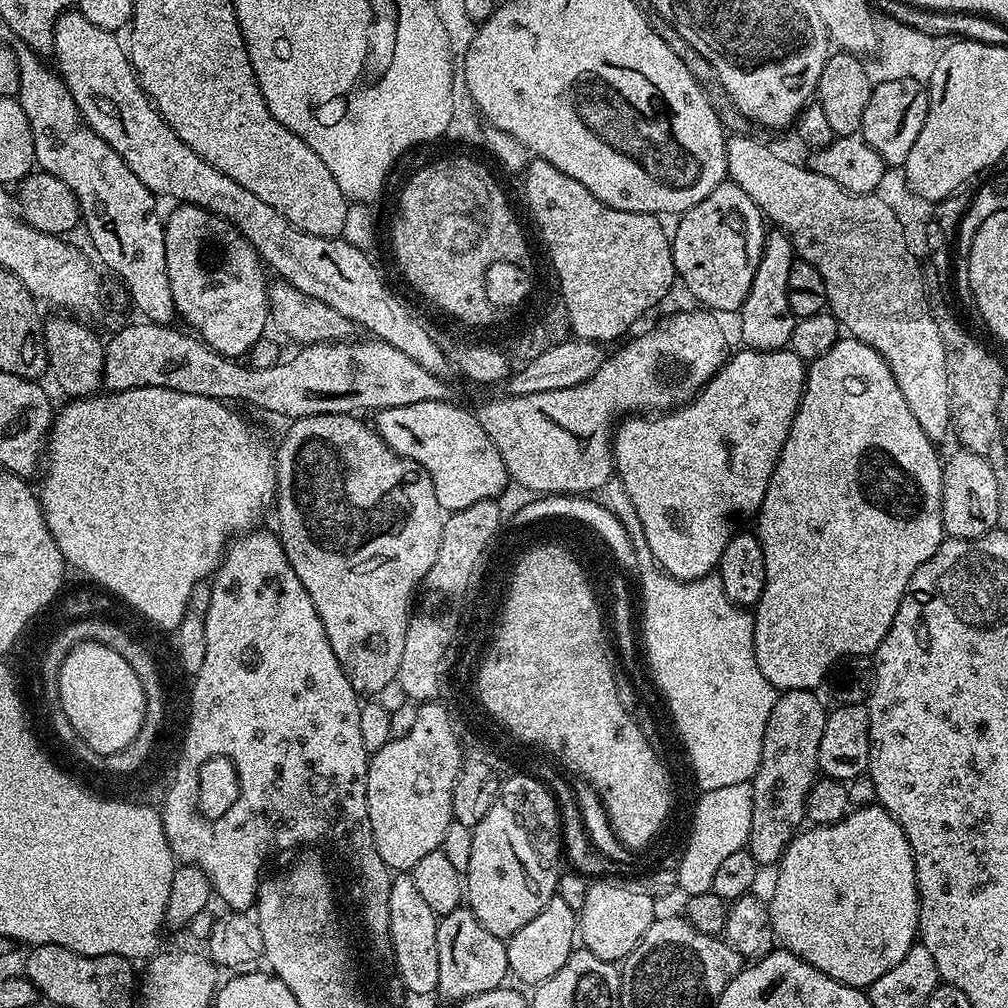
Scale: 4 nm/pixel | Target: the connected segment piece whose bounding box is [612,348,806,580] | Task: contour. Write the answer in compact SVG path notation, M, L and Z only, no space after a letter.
M744 348L739 351L733 351L729 355L722 367L714 374L714 378L693 400L663 414L629 415L627 418L621 419L614 428L612 458L615 475L622 482L626 494L630 494L630 502L634 502L638 522L642 522L642 530L646 530L646 542L650 542L650 552L654 554L656 563L676 580L697 580L709 575L719 565L722 550L726 550L726 542L730 542L730 538L736 535L738 529L743 525L740 523L748 515L751 517L753 514L759 513L762 498L766 498L766 486L774 474L774 466L782 454L782 446L790 434L794 414L798 410L800 399L804 393L806 361L798 354L794 354L788 348L779 348L773 352L759 352L753 348Z

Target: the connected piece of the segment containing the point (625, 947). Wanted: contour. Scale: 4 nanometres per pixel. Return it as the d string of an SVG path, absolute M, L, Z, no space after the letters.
M600 878L589 883L586 890L586 903L578 913L578 940L590 954L603 960L622 962L632 953L634 946L638 946L642 934L650 930L653 920L657 919L658 911L656 912L657 901L653 897L647 896L645 892L639 892L635 886L628 885L627 888L624 884L616 883L620 882L613 882L608 878Z

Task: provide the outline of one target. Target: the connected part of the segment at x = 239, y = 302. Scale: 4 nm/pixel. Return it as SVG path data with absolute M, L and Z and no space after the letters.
M180 204L173 208L176 209L169 216L166 216L164 241L166 242L166 266L168 267L168 277L170 278L170 290L172 291L172 301L176 307L177 317L181 321L184 319L189 324L187 327L199 339L203 340L209 348L214 349L216 352L221 352L221 354L229 358L247 357L248 351L254 346L254 342L258 342L261 336L265 335L267 328L264 327L269 327L270 324L270 313L268 310L268 289L270 284L269 281L264 281L264 272L266 273L265 265L262 263L255 249L252 248L251 242L230 221L216 216L214 213L208 211L207 208L199 208L196 204Z

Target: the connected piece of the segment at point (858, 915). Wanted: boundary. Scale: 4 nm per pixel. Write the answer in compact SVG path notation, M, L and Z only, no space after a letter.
M879 803L849 811L833 824L808 826L797 832L780 857L779 868L772 900L767 901L772 932L787 951L814 966L814 970L822 970L822 974L851 988L867 990L886 970L894 970L917 943L920 891L916 889L910 842L899 822Z

